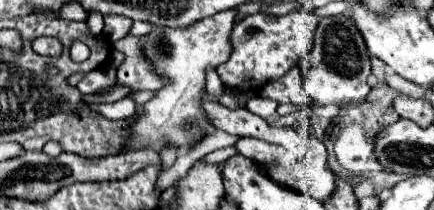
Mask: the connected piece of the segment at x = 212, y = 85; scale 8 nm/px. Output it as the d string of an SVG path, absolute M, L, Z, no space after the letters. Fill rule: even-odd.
M210 70L206 76L208 76L208 78L206 78L206 90L208 90L208 94L214 96L214 98L220 96L220 94L224 94L224 84L220 82L218 74L216 74L214 70Z

